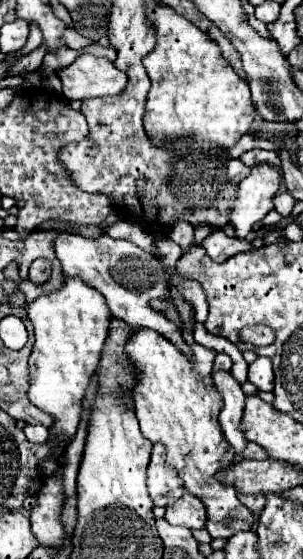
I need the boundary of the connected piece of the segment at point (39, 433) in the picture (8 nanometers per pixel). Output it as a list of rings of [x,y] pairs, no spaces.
[[[26,426],[24,428],[24,434],[26,434],[26,438],[30,440],[30,442],[34,442],[34,444],[44,444],[46,440],[48,440],[48,428],[44,428],[44,426]]]

